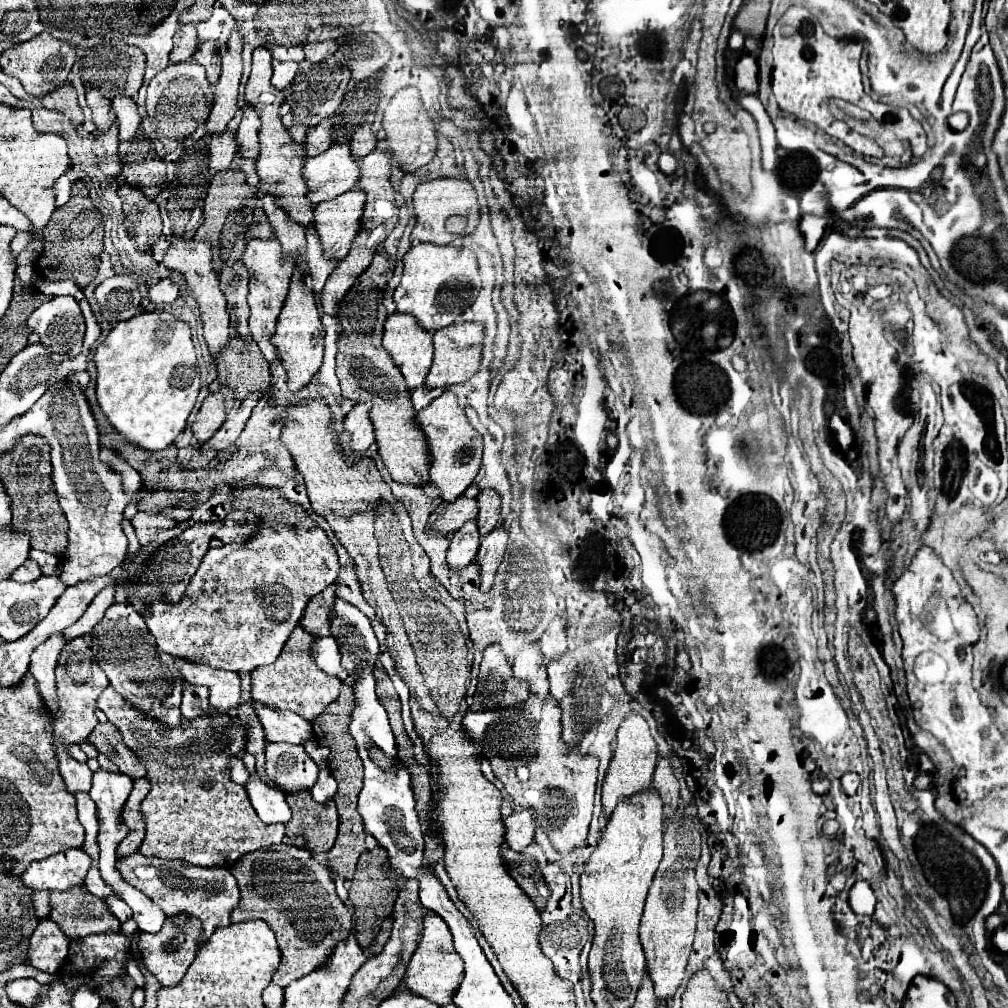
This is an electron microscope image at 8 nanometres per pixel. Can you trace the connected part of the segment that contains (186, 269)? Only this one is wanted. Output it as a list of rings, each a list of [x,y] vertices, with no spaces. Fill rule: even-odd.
[[[174,239],[164,255],[164,265],[168,269],[180,271],[186,277],[188,289],[192,293],[192,297],[198,301],[200,305],[200,315],[202,315],[202,323],[204,323],[204,339],[210,347],[212,357],[218,357],[218,351],[228,343],[228,311],[226,311],[226,297],[220,291],[220,283],[218,283],[218,273],[214,271],[212,265],[212,245],[210,243],[198,243],[194,239]]]

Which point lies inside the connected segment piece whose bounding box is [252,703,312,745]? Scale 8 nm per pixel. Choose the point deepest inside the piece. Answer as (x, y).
(286, 726)

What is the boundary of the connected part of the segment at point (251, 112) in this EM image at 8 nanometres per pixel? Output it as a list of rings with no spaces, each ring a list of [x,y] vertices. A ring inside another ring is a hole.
[[[248,107],[244,111],[242,123],[236,133],[236,141],[240,145],[240,151],[246,153],[246,157],[256,157],[258,155],[258,129],[260,129],[260,117],[258,111]]]

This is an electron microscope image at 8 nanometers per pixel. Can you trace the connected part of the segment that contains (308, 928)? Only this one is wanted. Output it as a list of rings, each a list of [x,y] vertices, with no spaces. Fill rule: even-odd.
[[[270,845],[240,857],[230,873],[238,881],[240,903],[230,913],[232,923],[262,919],[276,933],[282,963],[272,977],[272,983],[288,987],[292,981],[324,965],[334,945],[350,935],[352,913],[336,895],[330,871],[312,859],[306,849],[290,845]]]

